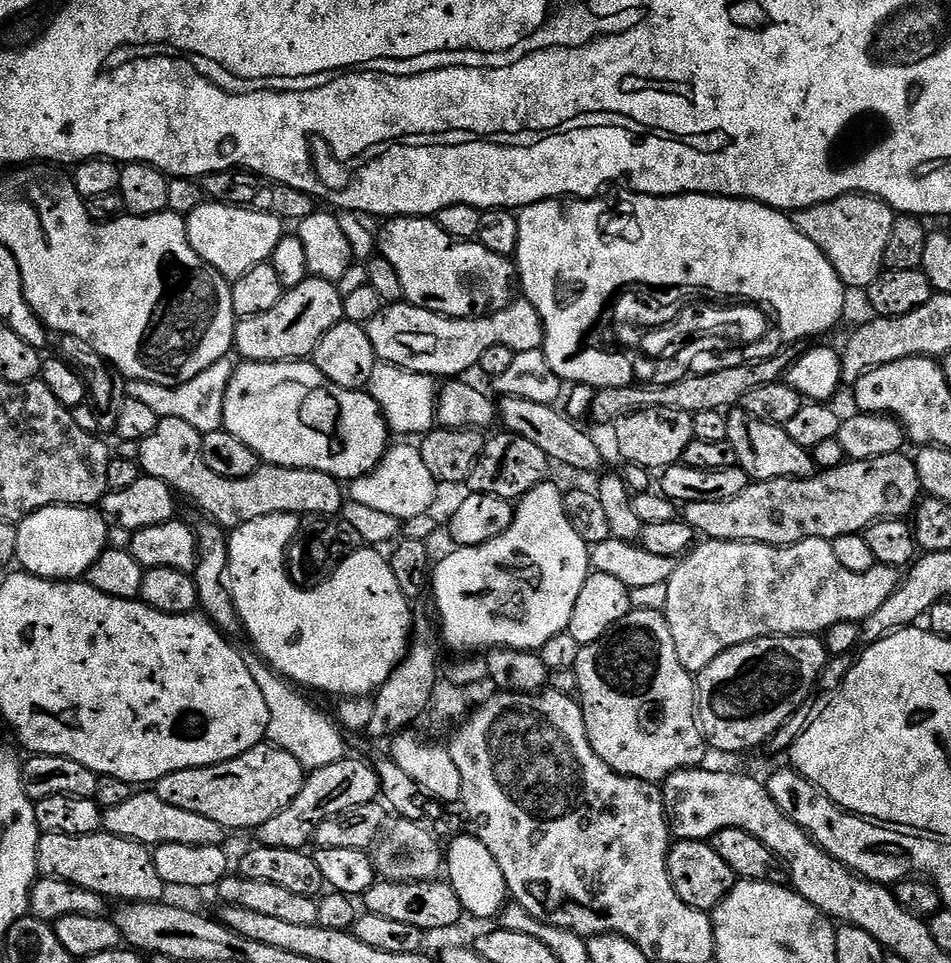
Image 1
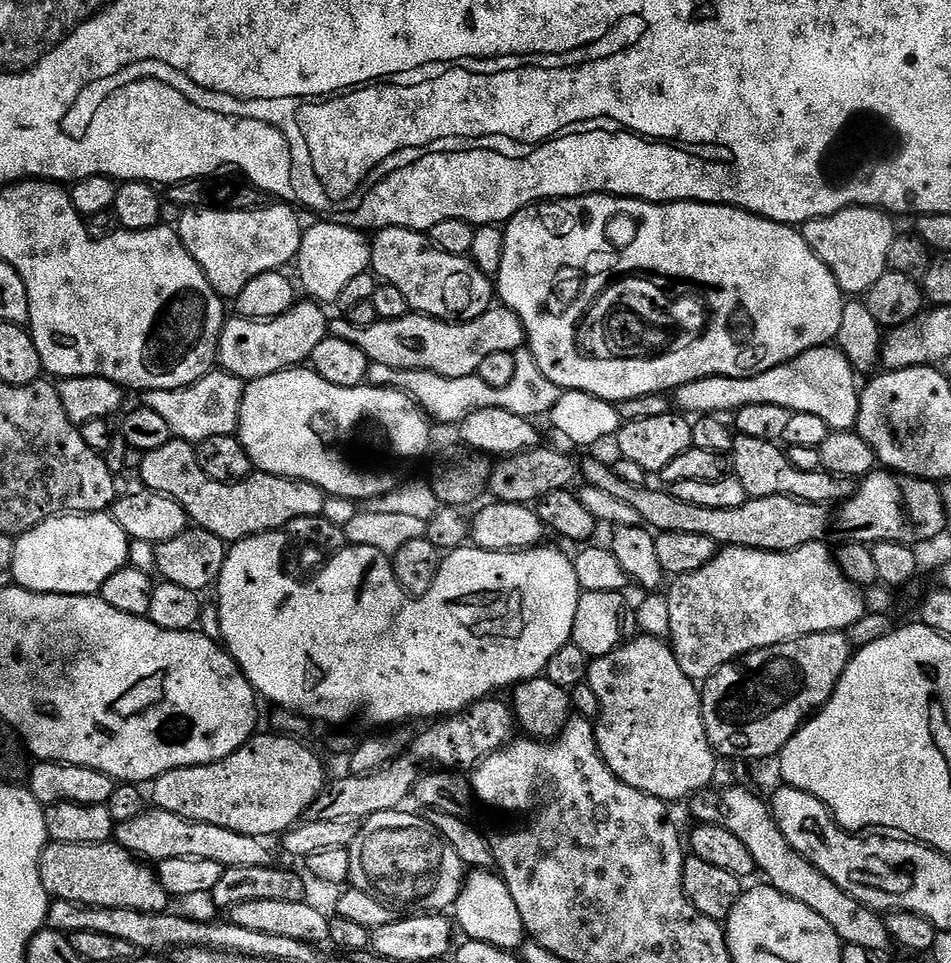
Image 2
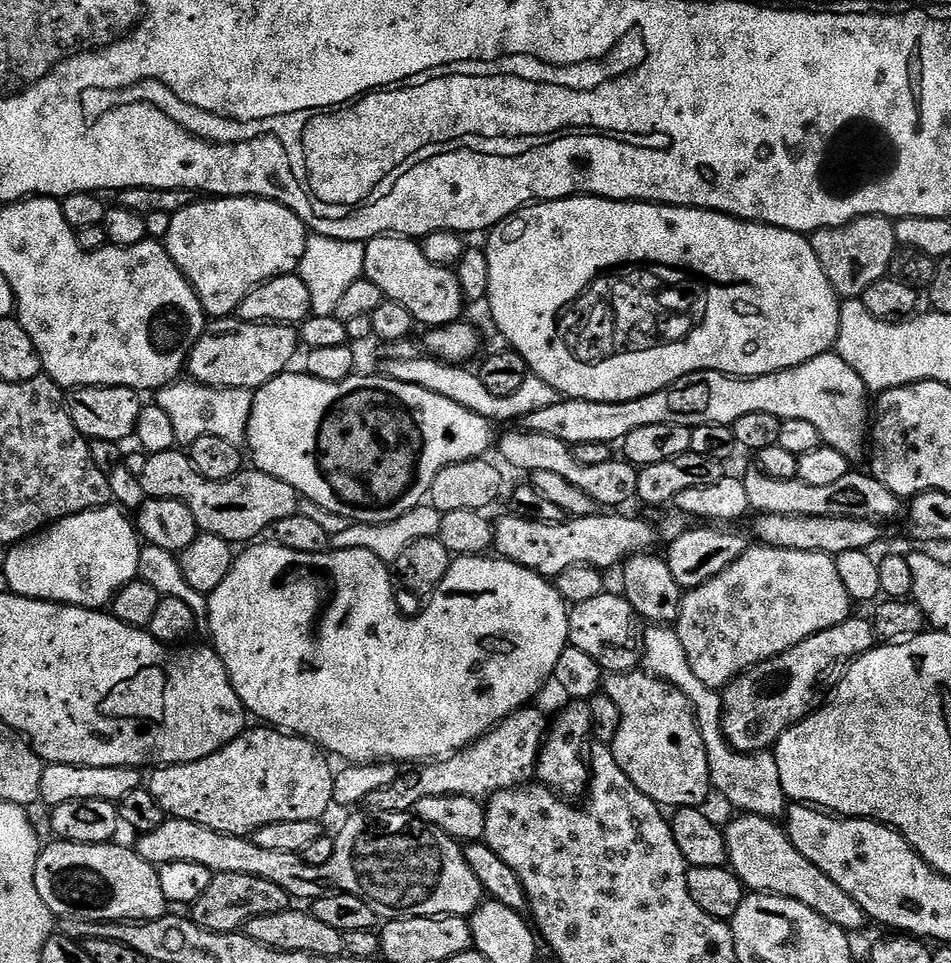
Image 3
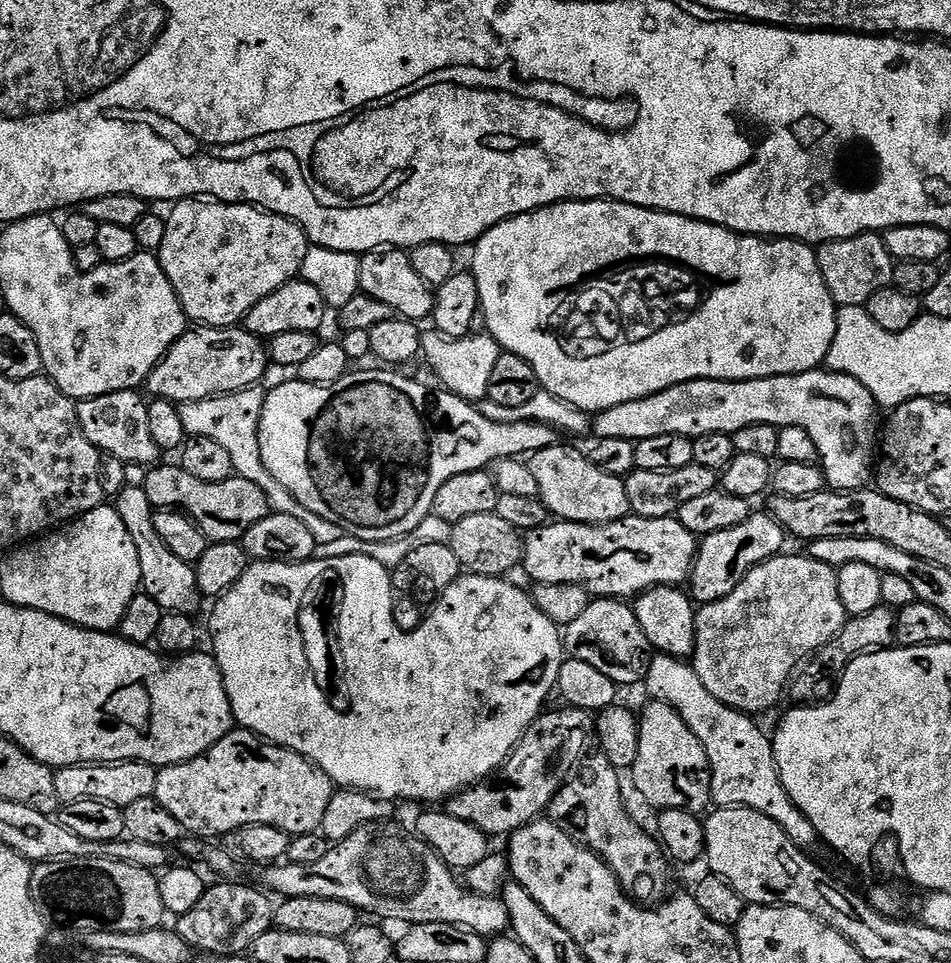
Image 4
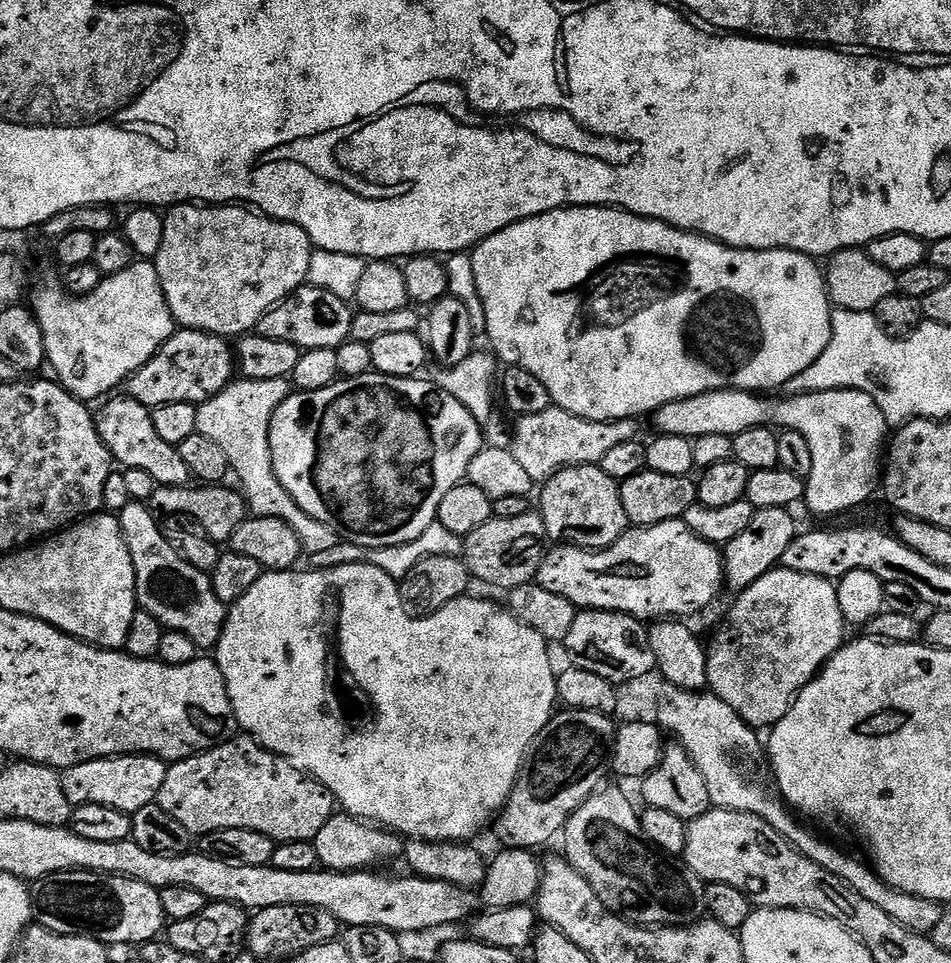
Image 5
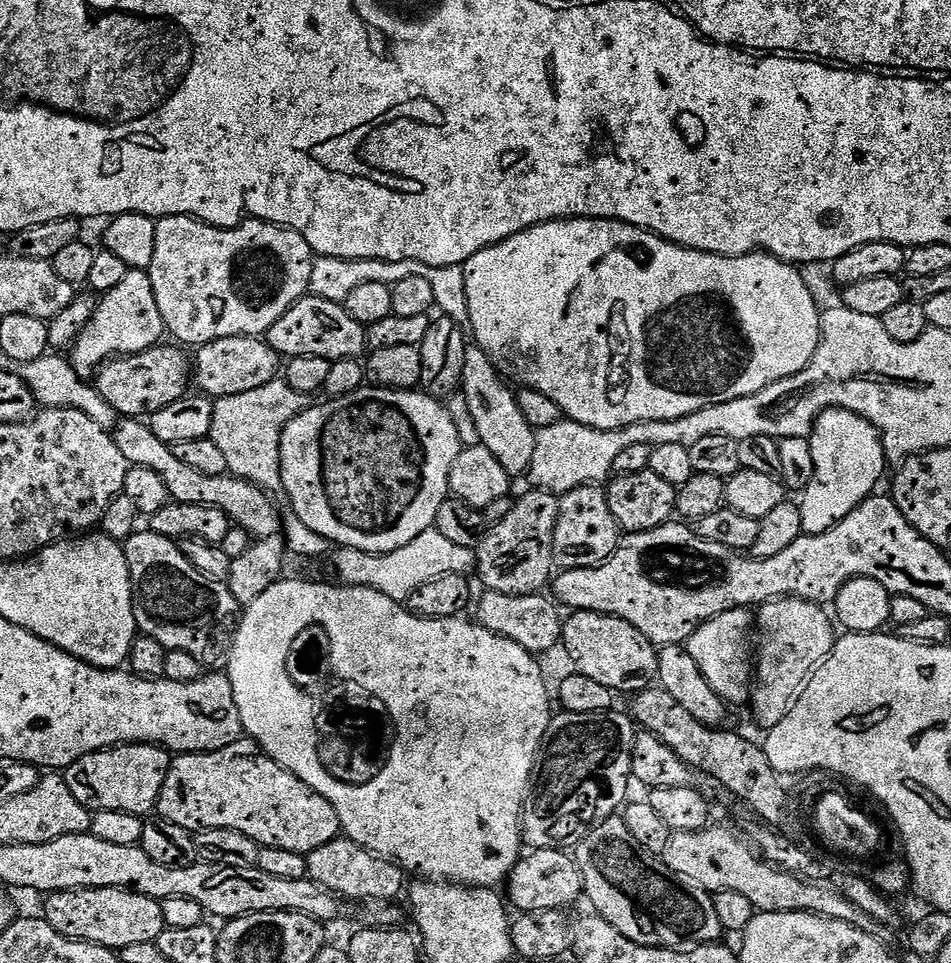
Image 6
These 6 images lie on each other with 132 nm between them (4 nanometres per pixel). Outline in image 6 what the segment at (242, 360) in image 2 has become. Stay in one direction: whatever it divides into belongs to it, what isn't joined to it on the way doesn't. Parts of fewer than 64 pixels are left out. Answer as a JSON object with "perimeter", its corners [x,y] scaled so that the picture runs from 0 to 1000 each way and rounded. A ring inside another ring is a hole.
{"perimeter":[[[165,359],[140,370],[124,370],[106,378],[99,390],[103,409],[116,417],[118,425],[130,434],[155,434],[170,422],[179,422],[196,410],[200,403],[200,374],[188,366],[190,362]]]}

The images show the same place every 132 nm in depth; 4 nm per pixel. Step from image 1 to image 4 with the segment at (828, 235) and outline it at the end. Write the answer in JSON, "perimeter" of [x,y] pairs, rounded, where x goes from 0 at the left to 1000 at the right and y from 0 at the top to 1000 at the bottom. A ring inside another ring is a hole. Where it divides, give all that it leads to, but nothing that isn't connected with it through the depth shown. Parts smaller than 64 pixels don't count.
{"perimeter":[[[907,241],[898,247],[863,253],[858,258],[858,267],[864,289],[869,289],[869,301],[873,301],[877,314],[883,320],[910,319],[913,312],[923,305],[923,301],[938,295],[940,271],[936,260],[932,260],[928,244],[920,241]]]}

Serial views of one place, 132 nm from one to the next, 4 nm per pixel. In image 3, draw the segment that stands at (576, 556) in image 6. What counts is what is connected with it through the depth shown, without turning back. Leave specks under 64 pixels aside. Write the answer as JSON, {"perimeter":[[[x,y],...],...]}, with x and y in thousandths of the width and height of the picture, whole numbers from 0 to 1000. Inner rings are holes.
{"perimeter":[[[534,449],[525,454],[526,474],[538,486],[558,492],[566,488],[578,488],[578,492],[587,492],[595,496],[603,505],[608,505],[612,513],[616,513],[628,525],[635,530],[652,530],[655,523],[666,522],[671,509],[671,487],[655,476],[646,476],[641,480],[633,480],[629,484],[612,484],[608,476],[604,476],[601,465],[587,455],[578,455],[578,451],[565,449]]]}

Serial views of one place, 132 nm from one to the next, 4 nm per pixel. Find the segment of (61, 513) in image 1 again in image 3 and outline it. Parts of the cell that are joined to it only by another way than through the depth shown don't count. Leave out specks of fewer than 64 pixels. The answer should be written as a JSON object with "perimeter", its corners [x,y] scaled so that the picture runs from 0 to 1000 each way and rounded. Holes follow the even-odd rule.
{"perimeter":[[[122,525],[97,528],[94,532],[65,538],[59,544],[45,548],[38,556],[22,561],[20,565],[12,566],[7,570],[8,578],[2,588],[2,597],[8,605],[8,614],[17,619],[52,623],[58,627],[113,632],[122,620],[122,614],[144,601],[149,562],[142,543],[129,535],[134,536]]]}

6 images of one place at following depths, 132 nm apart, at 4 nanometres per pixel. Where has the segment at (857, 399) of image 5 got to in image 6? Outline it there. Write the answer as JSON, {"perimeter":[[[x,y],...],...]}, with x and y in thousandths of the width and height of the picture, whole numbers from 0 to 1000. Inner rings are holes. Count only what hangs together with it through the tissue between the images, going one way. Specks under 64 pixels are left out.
{"perimeter":[[[870,424],[854,441],[852,467],[856,467],[856,496],[839,522],[843,553],[864,555],[889,540],[906,520],[922,510],[932,479],[925,449],[911,434],[889,424]]]}

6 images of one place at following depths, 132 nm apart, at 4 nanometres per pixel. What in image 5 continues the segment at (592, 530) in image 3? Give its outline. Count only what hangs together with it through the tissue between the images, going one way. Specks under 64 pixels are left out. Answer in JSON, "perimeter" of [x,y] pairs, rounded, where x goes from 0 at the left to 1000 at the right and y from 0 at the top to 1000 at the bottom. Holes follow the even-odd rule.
{"perimeter":[[[718,539],[696,542],[682,548],[666,547],[655,552],[640,569],[624,571],[603,569],[600,565],[577,568],[571,574],[565,590],[563,605],[578,617],[595,621],[607,632],[624,636],[653,636],[674,646],[689,646],[699,642],[723,642],[739,631],[744,631],[763,611],[761,578],[752,565],[734,559],[720,546]]]}

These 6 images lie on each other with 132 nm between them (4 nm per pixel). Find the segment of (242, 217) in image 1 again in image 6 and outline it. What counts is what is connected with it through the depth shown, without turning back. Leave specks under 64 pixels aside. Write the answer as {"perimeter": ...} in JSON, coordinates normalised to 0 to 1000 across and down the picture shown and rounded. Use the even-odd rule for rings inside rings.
{"perimeter":[[[175,224],[164,228],[164,242],[162,243],[162,272],[154,279],[158,289],[158,297],[162,299],[162,310],[166,314],[166,326],[170,326],[170,334],[178,350],[182,349],[190,358],[202,357],[209,359],[220,357],[229,351],[246,351],[247,349],[272,349],[277,350],[309,318],[309,314],[325,306],[326,280],[330,263],[328,258],[307,237],[295,237],[292,233],[282,233],[279,228],[258,227],[250,237],[226,237],[224,233],[213,233],[211,228],[205,228],[203,224]]]}

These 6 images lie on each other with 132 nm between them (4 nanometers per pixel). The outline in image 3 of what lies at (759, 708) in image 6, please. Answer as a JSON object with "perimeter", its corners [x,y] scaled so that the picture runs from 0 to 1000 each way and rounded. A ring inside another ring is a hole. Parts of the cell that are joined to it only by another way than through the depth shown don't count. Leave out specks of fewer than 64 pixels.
{"perimeter":[[[788,567],[772,588],[763,588],[763,592],[747,600],[747,604],[719,615],[709,651],[713,663],[717,663],[721,683],[726,683],[730,704],[742,708],[742,712],[760,717],[785,694],[839,671],[839,667],[864,654],[873,654],[873,650],[881,650],[881,646],[890,646],[897,631],[898,625],[890,617],[885,600],[881,600],[878,580],[868,573]]]}

